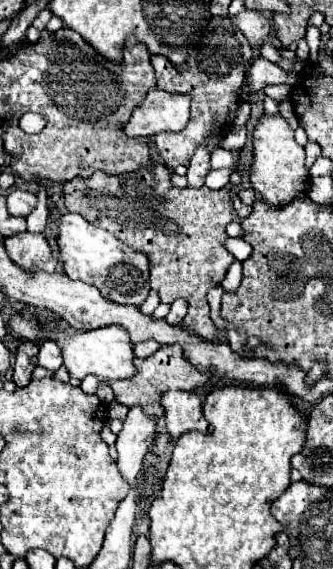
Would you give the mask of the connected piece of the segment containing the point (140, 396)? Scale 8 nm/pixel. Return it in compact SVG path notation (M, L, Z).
M172 344L172 346L162 346L158 352L154 352L148 358L138 358L138 372L134 378L130 380L116 380L110 382L114 396L118 402L122 402L124 406L142 406L152 418L160 418L162 416L162 404L160 398L164 392L168 390L196 390L200 386L204 386L208 382L208 374L196 370L196 366L192 366L182 352L182 346Z

